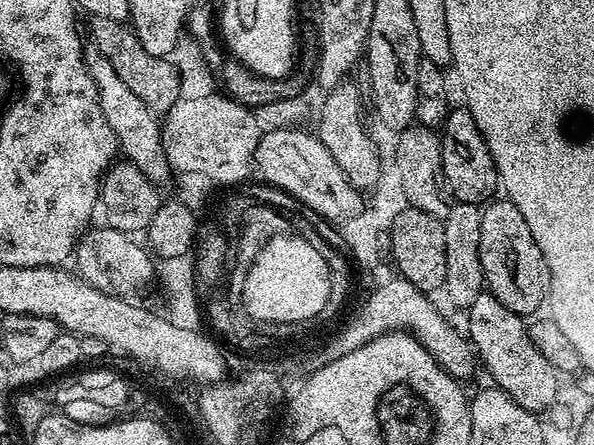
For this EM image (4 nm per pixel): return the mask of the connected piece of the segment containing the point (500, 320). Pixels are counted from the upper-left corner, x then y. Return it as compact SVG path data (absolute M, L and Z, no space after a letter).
M482 290L479 298L471 302L467 316L467 339L473 345L474 353L479 357L483 368L489 371L489 376L493 379L490 381L504 390L515 403L523 406L523 410L534 414L548 413L553 400L554 377L558 371L531 342L526 321L507 310L507 306L503 306L503 302L496 300L487 290Z

